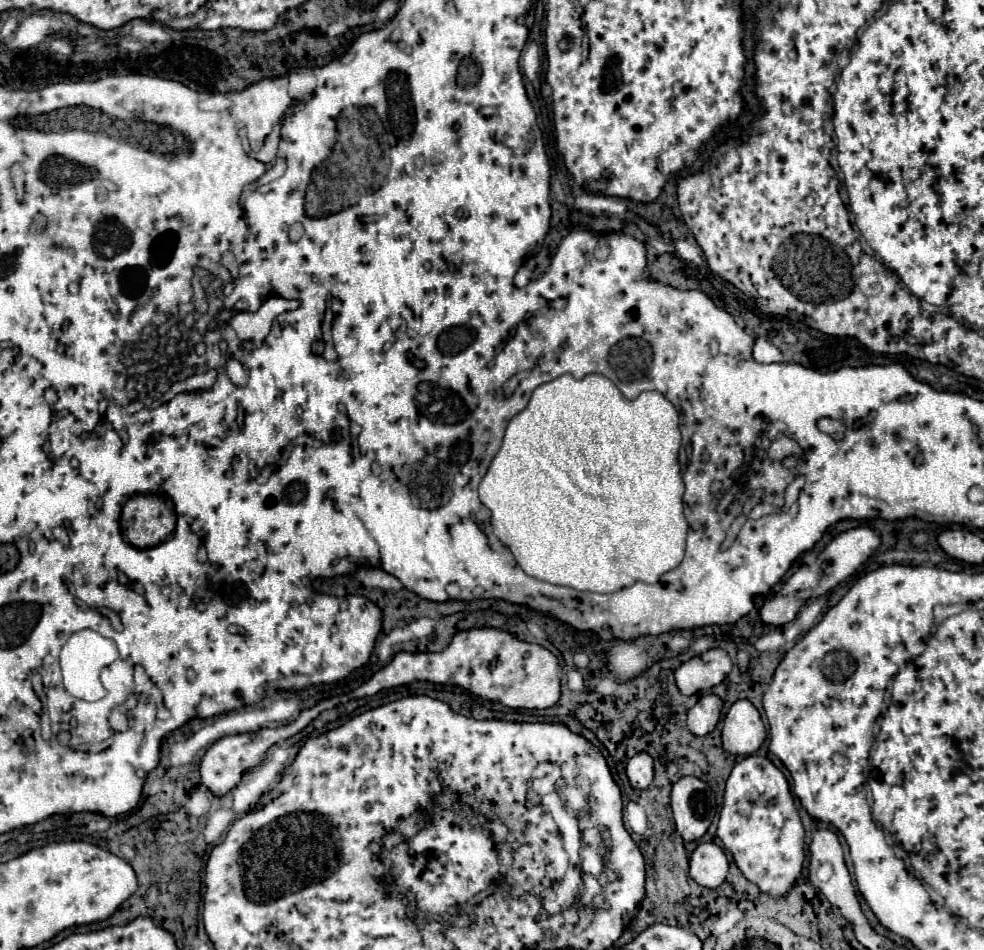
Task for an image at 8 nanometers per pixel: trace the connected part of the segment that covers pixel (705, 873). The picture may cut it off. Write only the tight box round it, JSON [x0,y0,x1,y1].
[689,842,729,888]

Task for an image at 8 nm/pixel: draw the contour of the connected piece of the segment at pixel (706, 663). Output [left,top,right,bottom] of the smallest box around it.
[675,648,733,696]

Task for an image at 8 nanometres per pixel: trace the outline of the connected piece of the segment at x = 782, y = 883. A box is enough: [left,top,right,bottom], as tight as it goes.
[717,756,805,898]

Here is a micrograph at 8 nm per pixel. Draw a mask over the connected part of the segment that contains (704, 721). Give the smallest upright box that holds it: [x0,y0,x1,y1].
[687,694,723,736]

